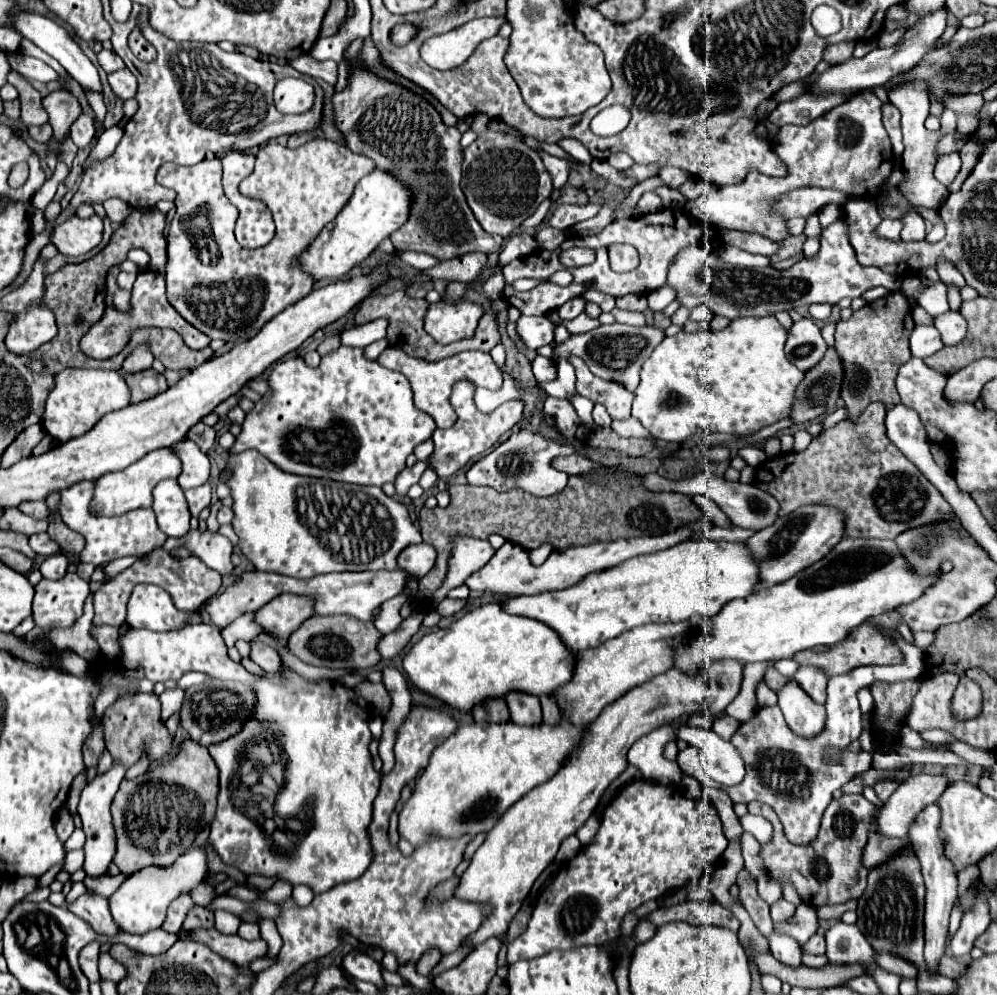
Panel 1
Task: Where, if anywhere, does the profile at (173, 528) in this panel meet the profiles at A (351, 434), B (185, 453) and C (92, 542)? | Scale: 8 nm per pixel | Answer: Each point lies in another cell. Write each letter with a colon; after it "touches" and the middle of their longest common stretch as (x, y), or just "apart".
A: apart
B: touches (178, 484)
C: touches (157, 524)

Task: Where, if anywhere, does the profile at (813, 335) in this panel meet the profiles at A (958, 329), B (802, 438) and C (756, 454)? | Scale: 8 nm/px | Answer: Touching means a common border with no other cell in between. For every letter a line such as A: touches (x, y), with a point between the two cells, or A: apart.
A: apart
B: apart
C: apart

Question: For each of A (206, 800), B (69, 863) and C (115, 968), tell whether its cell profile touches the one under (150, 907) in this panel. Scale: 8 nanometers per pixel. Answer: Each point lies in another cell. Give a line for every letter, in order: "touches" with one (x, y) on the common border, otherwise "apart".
A: touches (158, 865)
B: apart
C: apart

